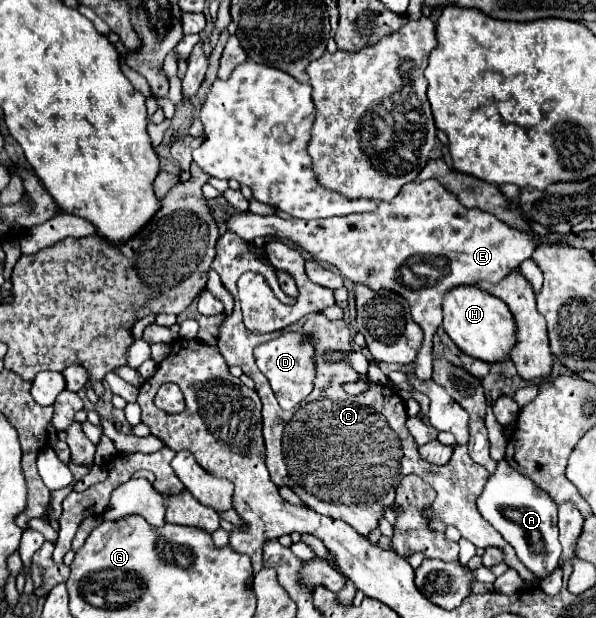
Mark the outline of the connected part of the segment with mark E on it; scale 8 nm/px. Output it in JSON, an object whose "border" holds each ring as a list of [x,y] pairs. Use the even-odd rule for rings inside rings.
{"border":[[[436,180],[408,182],[394,200],[380,202],[376,212],[370,214],[348,214],[326,220],[282,220],[280,216],[244,212],[228,216],[224,226],[244,242],[252,242],[256,236],[290,238],[316,260],[336,266],[348,280],[402,294],[410,302],[412,318],[424,330],[424,340],[414,360],[420,380],[432,376],[432,338],[442,324],[442,300],[446,292],[458,286],[478,286],[480,282],[498,284],[522,260],[532,258],[534,250],[542,244],[572,246],[568,242],[570,234],[524,232],[480,208],[466,208]]]}

